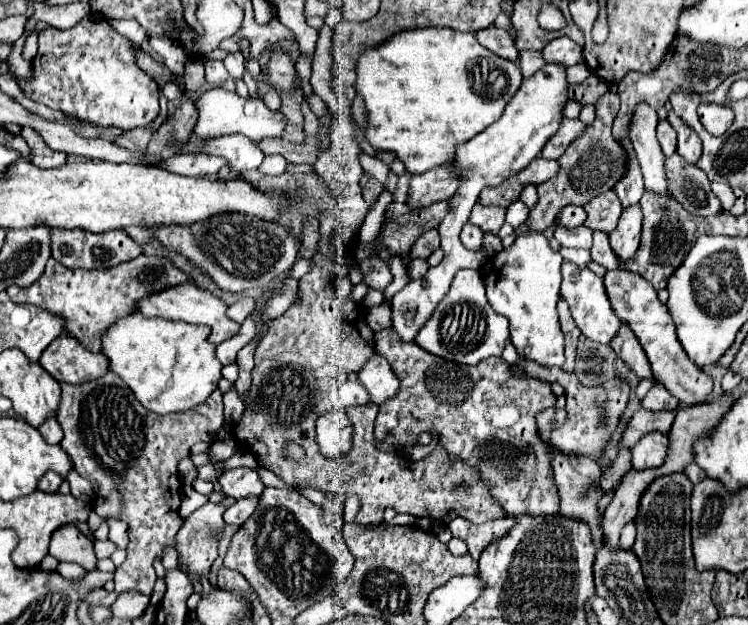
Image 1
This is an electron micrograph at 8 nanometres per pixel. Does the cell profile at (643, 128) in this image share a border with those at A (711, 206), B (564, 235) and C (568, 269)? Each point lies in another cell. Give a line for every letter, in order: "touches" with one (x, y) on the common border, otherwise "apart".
A: touches (665, 176)
B: apart
C: apart

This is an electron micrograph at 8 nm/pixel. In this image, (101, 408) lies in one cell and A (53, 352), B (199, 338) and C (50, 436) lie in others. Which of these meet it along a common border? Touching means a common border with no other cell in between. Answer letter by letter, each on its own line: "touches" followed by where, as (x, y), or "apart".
A: touches (83, 382)
B: touches (152, 411)
C: touches (60, 428)

